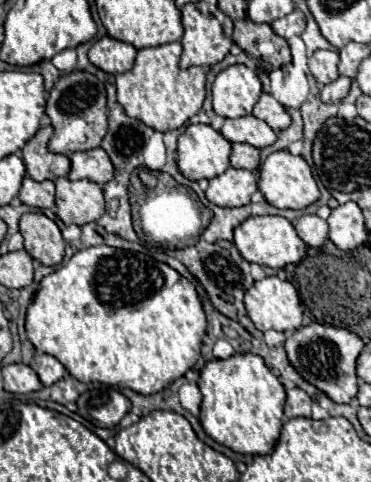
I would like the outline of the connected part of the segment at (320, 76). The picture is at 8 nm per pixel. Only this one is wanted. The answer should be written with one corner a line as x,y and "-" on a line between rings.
316,51
312,53
312,57
308,59
310,65
310,73
314,75
316,83
326,85
332,83
334,79
338,79
338,51

